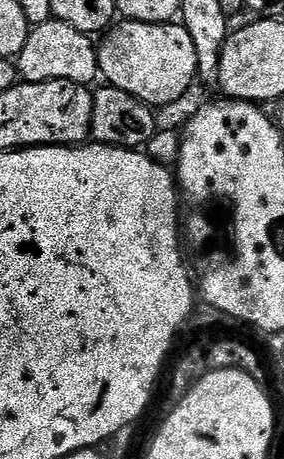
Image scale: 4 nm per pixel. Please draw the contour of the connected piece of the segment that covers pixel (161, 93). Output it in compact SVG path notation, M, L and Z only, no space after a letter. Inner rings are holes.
M123 20L108 29L103 40L97 49L99 72L106 85L121 88L121 92L129 92L129 96L137 96L137 100L149 107L173 105L178 98L185 97L187 89L197 82L197 51L191 35L182 24Z

